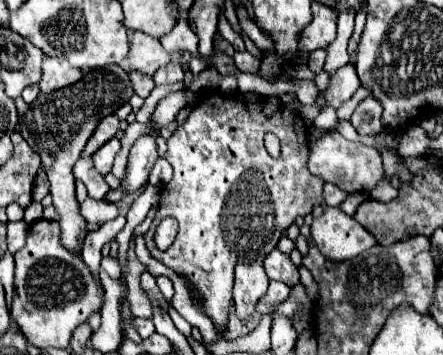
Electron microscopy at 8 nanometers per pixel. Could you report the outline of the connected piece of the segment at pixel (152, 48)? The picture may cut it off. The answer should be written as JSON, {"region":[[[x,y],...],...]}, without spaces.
{"region":[[[128,31],[130,33],[130,51],[126,55],[126,67],[128,71],[138,71],[142,75],[154,75],[158,67],[170,63],[168,51],[160,47],[160,41],[144,35],[140,31]]]}

